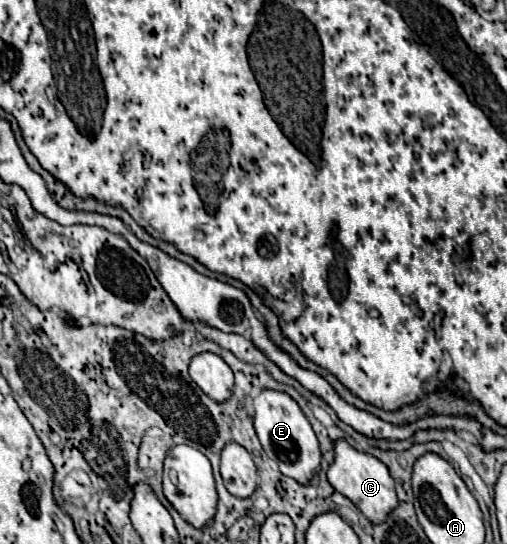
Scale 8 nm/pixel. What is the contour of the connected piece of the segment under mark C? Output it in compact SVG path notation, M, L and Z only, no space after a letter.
M345 439L333 441L333 451L335 451L333 463L327 469L329 483L341 495L345 495L347 499L351 499L369 521L383 523L385 517L389 515L389 511L397 505L395 483L393 483L393 477L389 475L389 469L377 457L353 449Z

